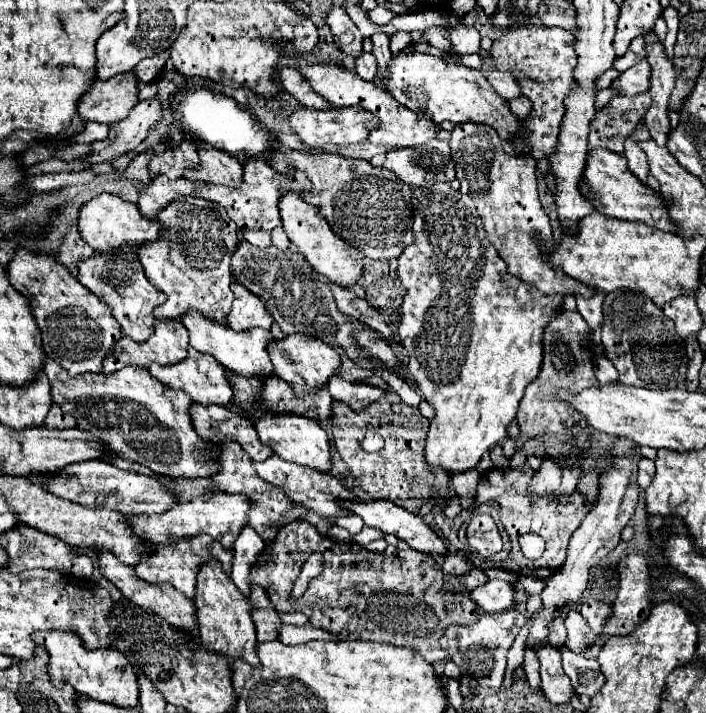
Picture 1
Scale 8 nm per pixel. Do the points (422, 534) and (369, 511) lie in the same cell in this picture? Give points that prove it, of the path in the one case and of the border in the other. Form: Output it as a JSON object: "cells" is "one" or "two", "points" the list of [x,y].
{"cells":"one","points":[[396,518]]}

